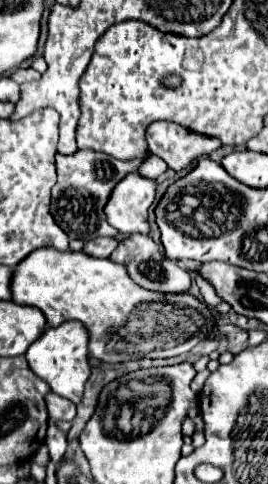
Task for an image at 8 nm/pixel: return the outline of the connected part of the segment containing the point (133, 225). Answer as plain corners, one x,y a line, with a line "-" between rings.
132,172
128,174
114,190
112,190
112,196
104,208
106,216
108,216
108,222
122,234
134,234
134,232
140,232
140,234
148,234
150,232
150,224
148,224
148,210
152,206
156,198
156,182
154,180
148,180
148,178
142,178
138,172

